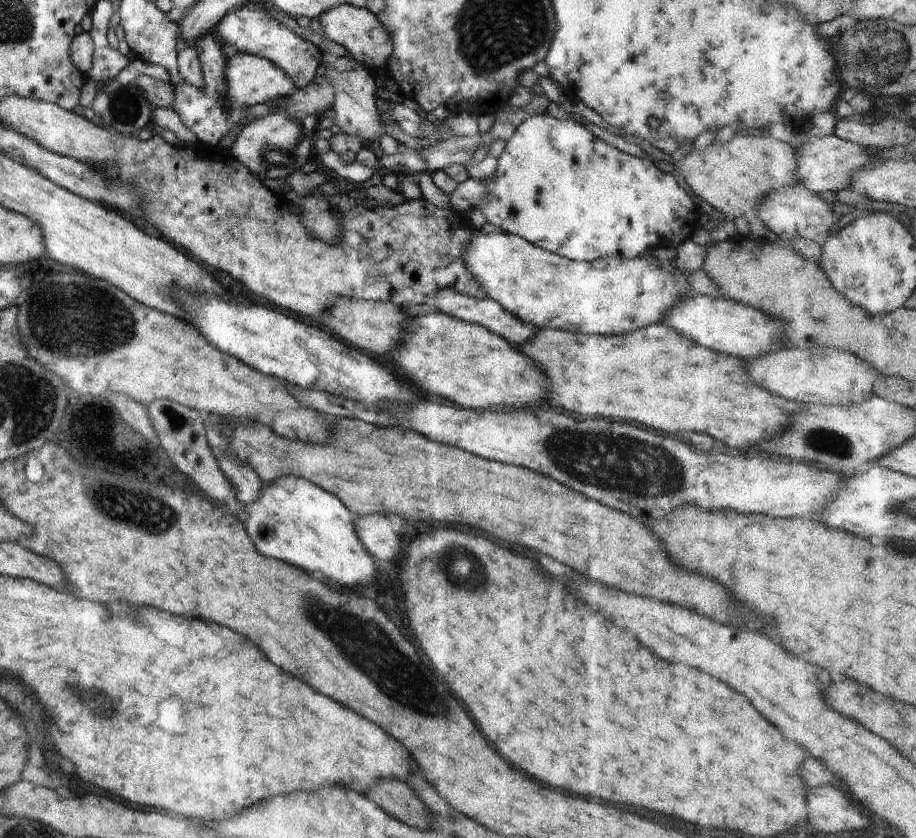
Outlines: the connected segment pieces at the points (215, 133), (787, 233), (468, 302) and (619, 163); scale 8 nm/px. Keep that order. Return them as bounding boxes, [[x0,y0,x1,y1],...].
[[173,33,254,145],[757,184,841,246],[431,288,540,347],[474,113,702,262]]

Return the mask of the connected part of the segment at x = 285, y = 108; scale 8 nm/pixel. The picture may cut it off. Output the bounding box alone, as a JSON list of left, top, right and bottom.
[270,74,334,120]

